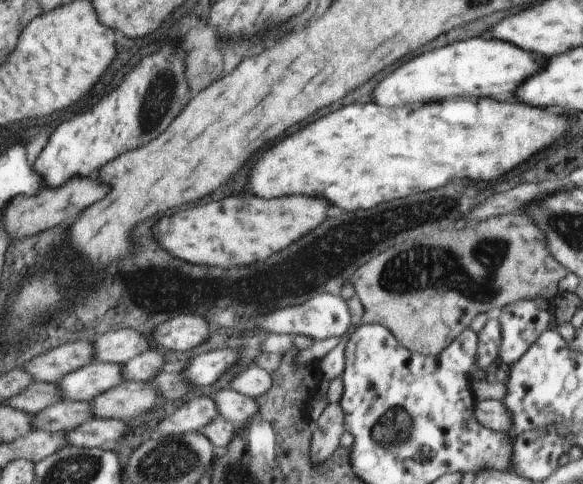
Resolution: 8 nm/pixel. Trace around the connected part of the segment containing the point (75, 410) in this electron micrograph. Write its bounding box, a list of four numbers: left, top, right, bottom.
[33,400,93,433]

